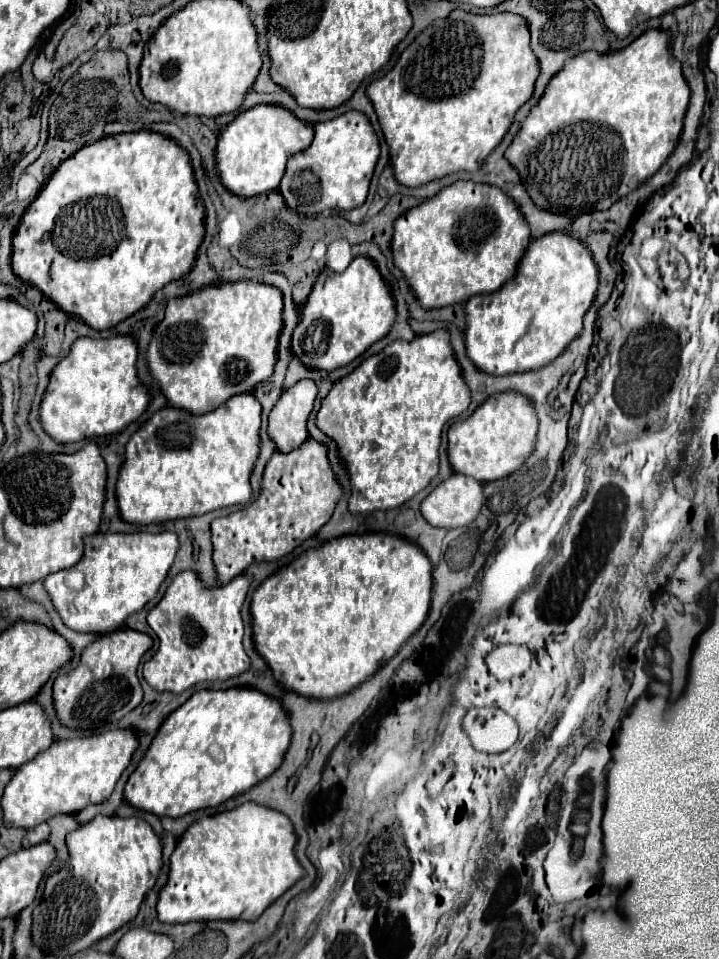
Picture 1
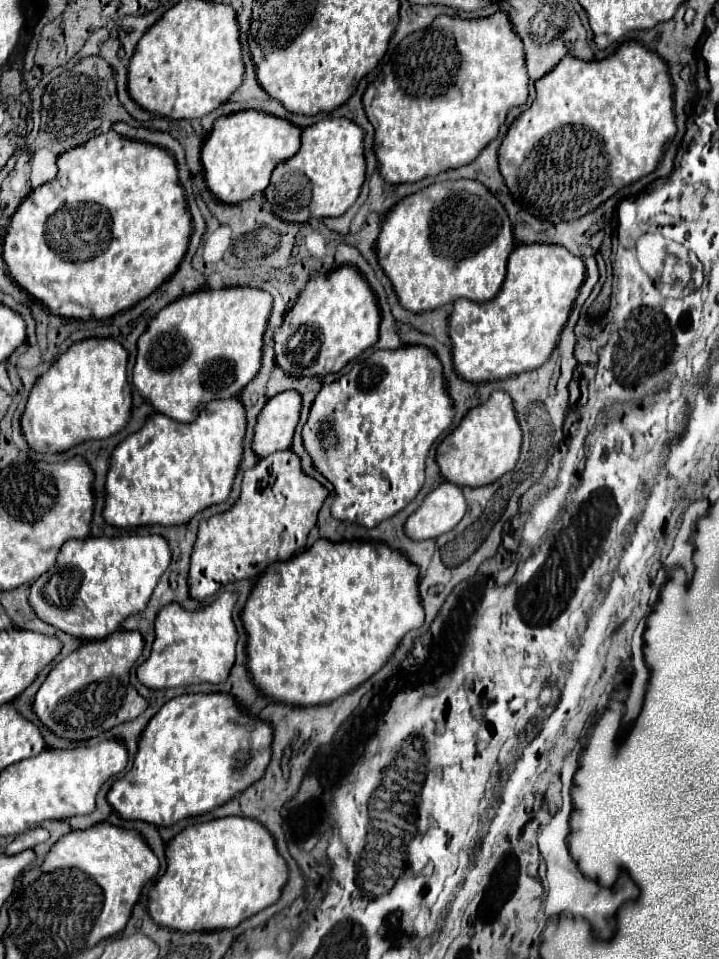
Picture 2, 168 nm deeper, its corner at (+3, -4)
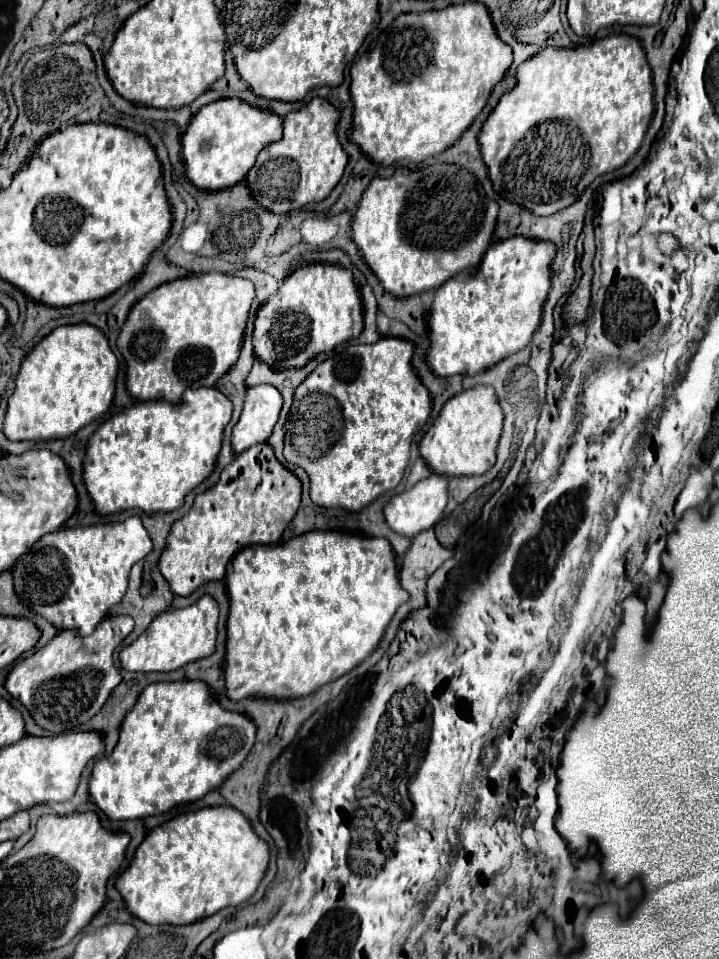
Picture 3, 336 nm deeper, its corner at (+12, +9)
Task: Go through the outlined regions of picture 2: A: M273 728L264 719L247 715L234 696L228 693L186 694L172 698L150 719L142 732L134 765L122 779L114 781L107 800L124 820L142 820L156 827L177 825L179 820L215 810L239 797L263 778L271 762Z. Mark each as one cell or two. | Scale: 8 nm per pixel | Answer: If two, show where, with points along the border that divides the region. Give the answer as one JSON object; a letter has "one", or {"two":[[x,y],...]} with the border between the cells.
{"A":"one"}

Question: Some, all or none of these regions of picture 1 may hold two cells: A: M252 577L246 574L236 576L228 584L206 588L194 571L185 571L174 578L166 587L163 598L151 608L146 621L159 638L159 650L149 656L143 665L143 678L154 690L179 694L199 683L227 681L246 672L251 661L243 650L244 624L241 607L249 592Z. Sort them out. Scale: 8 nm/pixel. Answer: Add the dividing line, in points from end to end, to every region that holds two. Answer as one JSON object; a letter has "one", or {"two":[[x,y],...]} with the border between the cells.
{"A":"one"}

